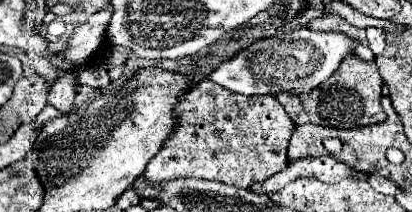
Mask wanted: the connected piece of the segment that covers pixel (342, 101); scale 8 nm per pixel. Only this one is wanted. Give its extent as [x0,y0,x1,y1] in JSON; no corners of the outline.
[277,53,385,129]

